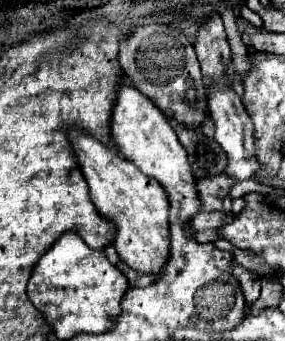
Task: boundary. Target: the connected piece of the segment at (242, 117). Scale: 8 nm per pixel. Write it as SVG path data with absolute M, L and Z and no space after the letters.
M208 86L208 106L210 106L210 114L212 114L212 120L214 120L214 126L216 126L214 140L222 146L222 150L226 152L228 162L230 162L228 168L226 168L226 174L230 178L234 178L236 182L252 178L260 170L260 162L258 162L256 150L254 150L256 138L254 138L252 118L246 112L246 108L242 106L242 100L238 98L238 94L234 90L216 88L216 86L210 88Z

